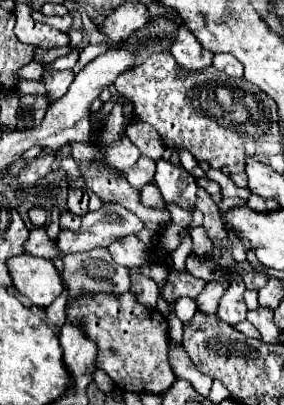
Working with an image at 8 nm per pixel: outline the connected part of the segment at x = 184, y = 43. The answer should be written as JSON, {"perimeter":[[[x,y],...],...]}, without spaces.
{"perimeter":[[[180,27],[178,37],[172,43],[172,55],[180,67],[190,69],[190,71],[200,71],[200,69],[210,67],[212,57],[214,57],[214,53],[206,51],[196,41],[196,37],[190,31],[186,31],[186,27]]]}

